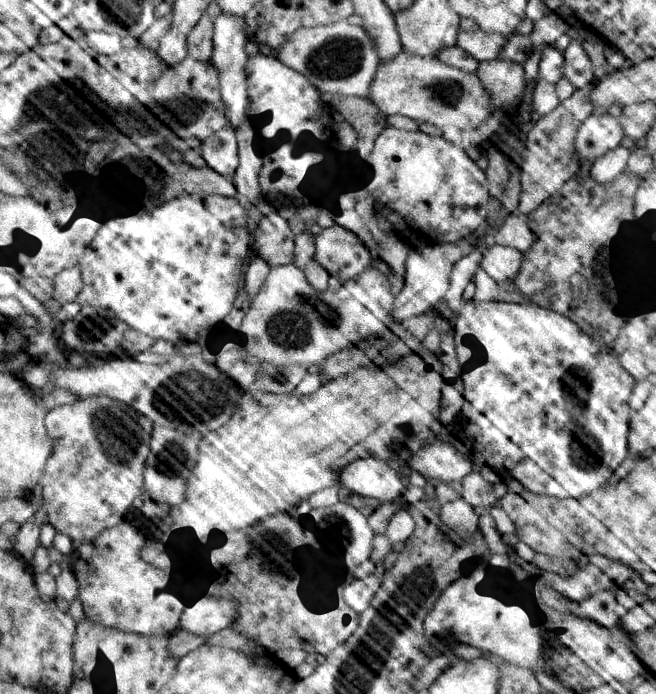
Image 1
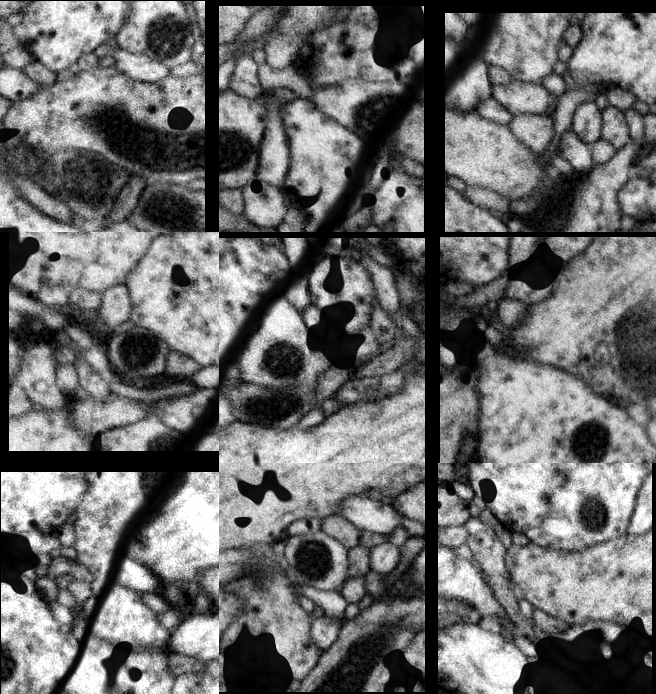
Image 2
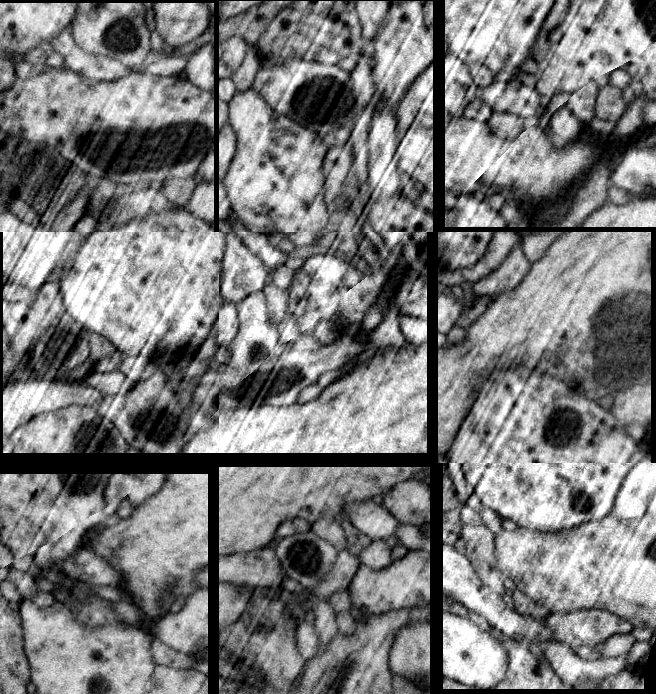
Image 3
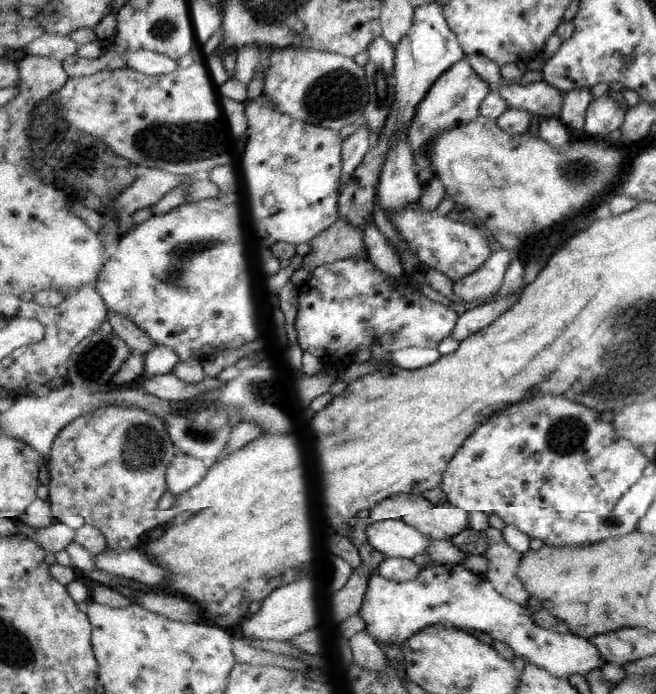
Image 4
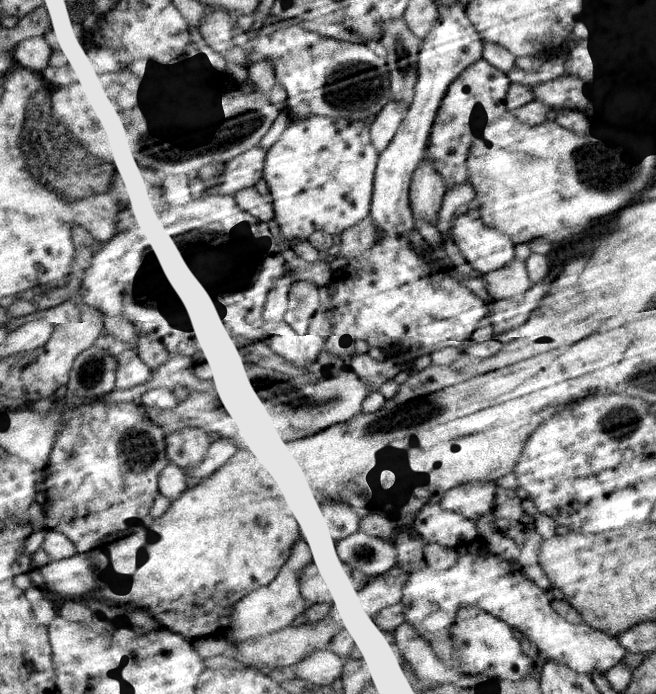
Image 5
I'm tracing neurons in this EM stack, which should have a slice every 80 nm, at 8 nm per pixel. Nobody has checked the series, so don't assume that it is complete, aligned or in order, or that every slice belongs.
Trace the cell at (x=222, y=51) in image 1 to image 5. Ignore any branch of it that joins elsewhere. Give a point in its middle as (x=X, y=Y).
(x=243, y=172)

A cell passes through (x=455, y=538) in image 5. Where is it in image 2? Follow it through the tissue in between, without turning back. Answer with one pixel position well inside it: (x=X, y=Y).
(x=367, y=514)

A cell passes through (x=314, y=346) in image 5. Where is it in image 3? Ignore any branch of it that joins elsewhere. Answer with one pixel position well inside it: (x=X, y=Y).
(x=224, y=327)

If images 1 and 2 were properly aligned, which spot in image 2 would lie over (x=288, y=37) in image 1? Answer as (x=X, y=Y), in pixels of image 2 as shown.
(x=340, y=92)

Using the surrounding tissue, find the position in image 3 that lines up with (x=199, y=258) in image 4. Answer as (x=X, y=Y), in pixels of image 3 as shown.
(x=147, y=255)

